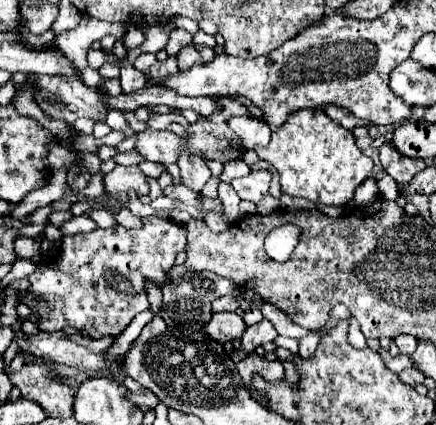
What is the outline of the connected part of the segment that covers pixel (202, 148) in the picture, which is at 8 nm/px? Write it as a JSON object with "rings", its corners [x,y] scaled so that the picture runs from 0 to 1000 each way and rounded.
{"rings":[[[498,231],[511,249],[507,264],[489,273],[456,273],[447,292],[429,301],[433,334],[429,353],[456,362],[466,376],[544,376],[557,367],[557,339],[539,320],[530,301],[521,301],[521,282],[530,273],[567,273],[562,249],[530,231]]]}

